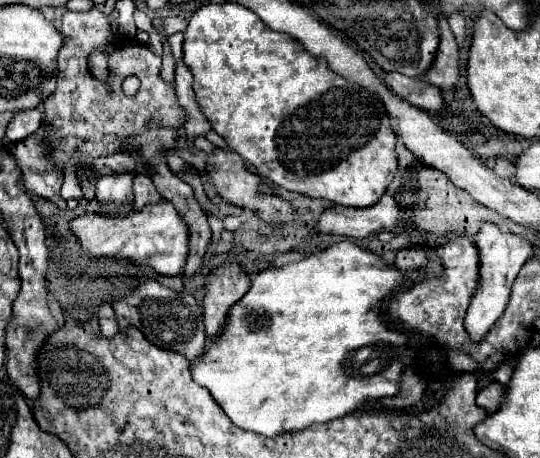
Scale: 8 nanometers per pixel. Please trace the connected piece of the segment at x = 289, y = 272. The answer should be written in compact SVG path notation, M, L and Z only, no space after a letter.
M351 240L333 244L327 250L317 250L317 252L305 254L301 260L285 264L281 268L261 270L253 276L253 282L251 282L251 288L247 290L247 294L237 304L233 304L233 308L229 310L223 330L215 338L209 338L203 356L199 356L191 362L192 378L211 392L215 402L223 408L223 412L229 416L229 420L233 424L237 424L243 430L267 436L267 438L275 438L275 436L289 434L289 432L299 432L317 422L337 420L349 412L357 412L359 408L363 408L365 404L369 404L373 400L379 400L383 396L393 396L399 390L399 378L401 378L403 364L409 364L411 358L415 356L415 352L407 348L407 336L403 332L399 332L395 328L387 328L387 324L383 324L383 320L379 318L379 310L381 310L381 302L385 300L385 296L391 294L397 286L401 286L401 282L403 282L403 276L393 268L393 264L383 264L379 260L379 256L359 248Z

